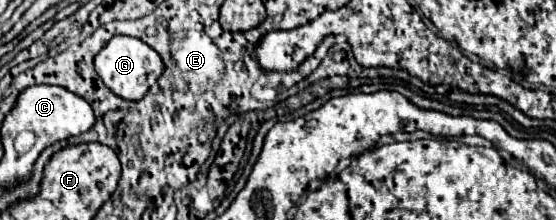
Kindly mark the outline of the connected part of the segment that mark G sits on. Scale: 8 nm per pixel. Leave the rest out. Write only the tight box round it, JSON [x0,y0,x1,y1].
[95,36,165,100]

